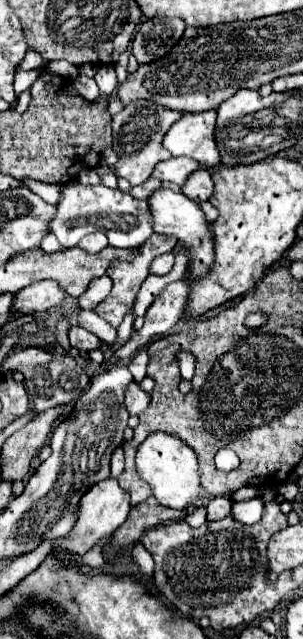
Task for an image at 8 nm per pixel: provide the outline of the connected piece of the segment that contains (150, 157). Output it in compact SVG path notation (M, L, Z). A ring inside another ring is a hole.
M133 102L129 106L125 106L119 114L113 116L113 150L117 152L119 160L115 164L115 176L117 178L125 178L131 182L131 186L143 184L157 162L171 158L171 154L161 146L161 140L165 136L165 132L171 128L171 124L175 120L179 120L183 116L183 112L175 112L175 110L167 110L163 106L151 104L151 102Z

